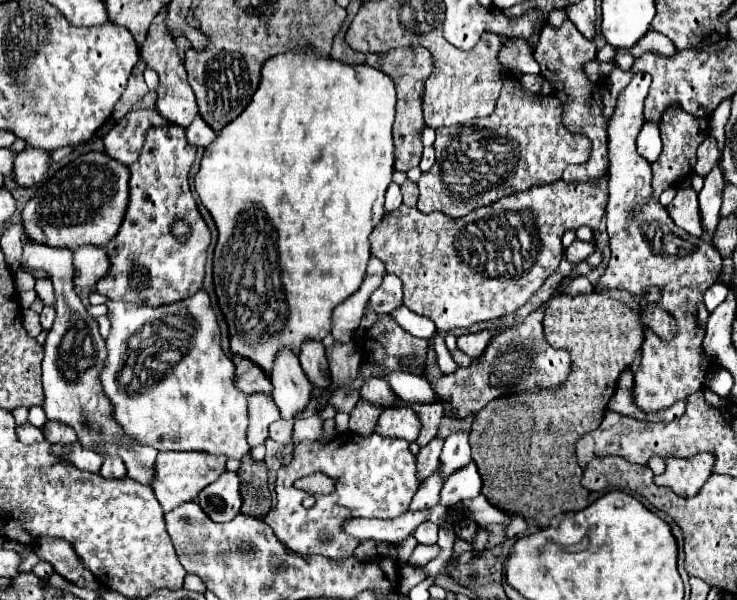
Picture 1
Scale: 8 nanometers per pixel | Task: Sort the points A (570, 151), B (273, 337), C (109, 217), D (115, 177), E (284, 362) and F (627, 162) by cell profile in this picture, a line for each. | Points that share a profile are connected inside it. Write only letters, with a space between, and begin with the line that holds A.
A
B
C D
E
F

